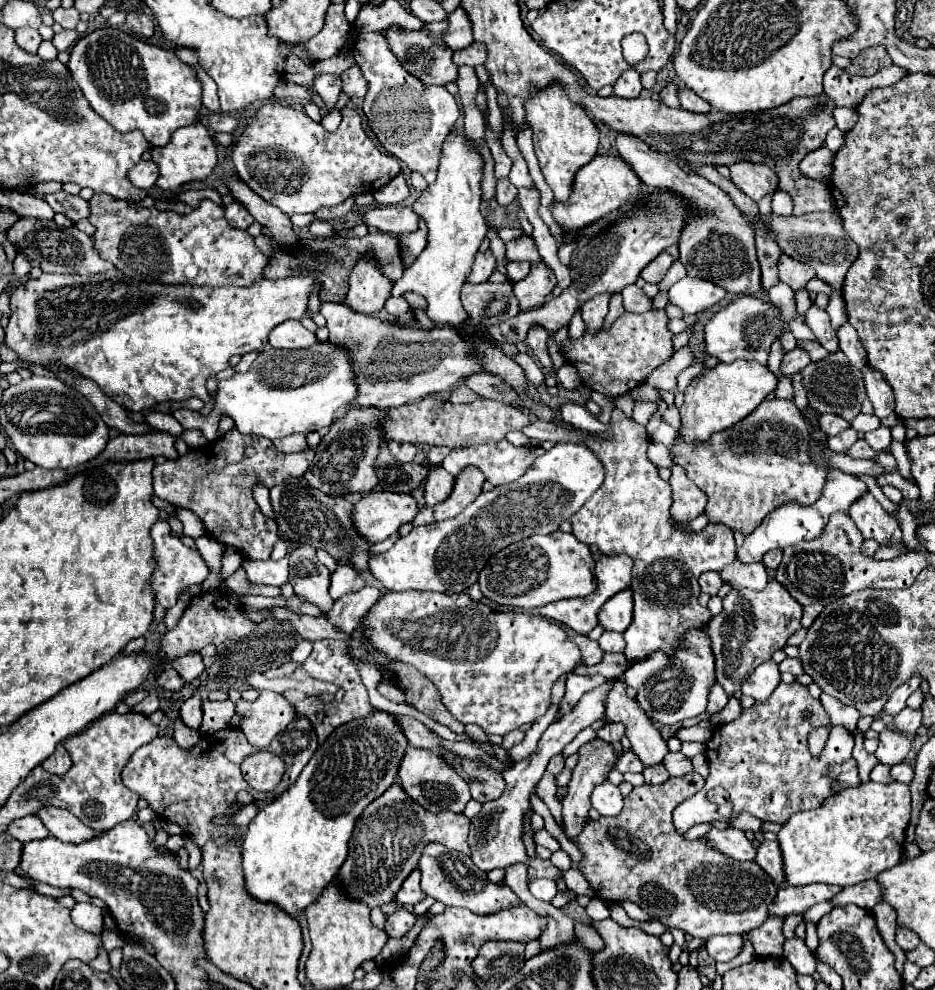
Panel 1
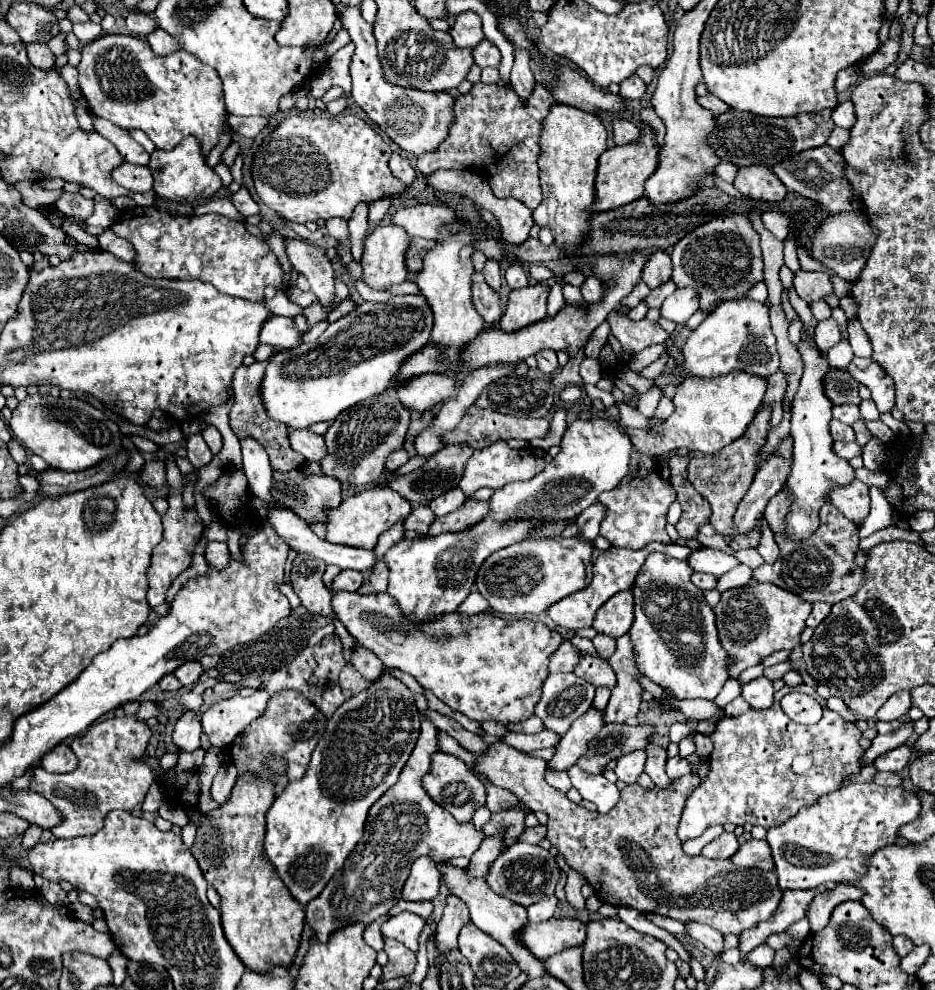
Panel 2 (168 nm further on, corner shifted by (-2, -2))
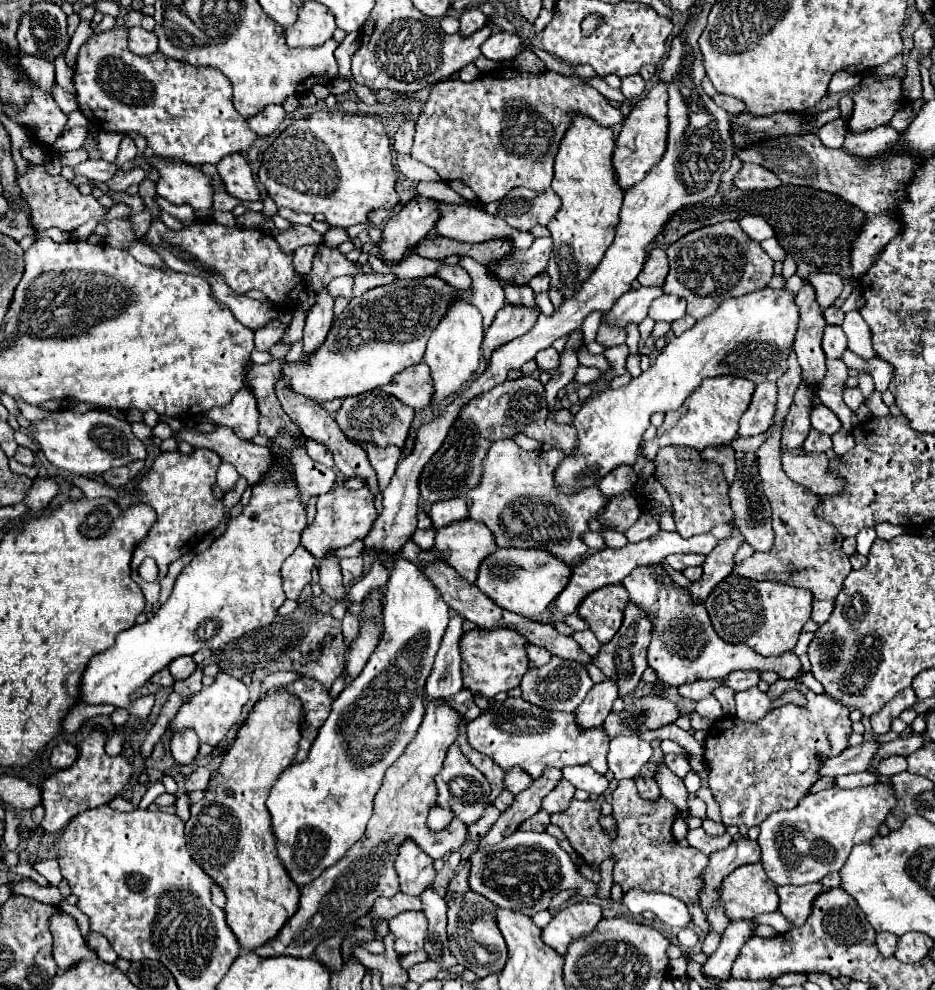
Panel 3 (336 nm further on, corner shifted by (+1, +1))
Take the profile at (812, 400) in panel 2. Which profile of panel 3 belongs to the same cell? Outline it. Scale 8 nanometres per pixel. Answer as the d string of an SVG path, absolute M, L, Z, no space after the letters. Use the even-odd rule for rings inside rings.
M806 280L796 296L796 304L800 308L800 324L794 340L794 352L802 366L802 378L818 388L826 374L826 356L820 346L826 320L816 300L816 292Z

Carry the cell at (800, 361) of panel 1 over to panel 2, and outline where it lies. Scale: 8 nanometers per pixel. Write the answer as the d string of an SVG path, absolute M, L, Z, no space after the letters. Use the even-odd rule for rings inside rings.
M779 369L775 375L771 375L771 379L767 379L769 387L767 387L767 393L765 393L765 399L763 399L763 407L769 407L773 401L783 401L783 395L785 395L785 389L787 389L787 377L783 375L783 371Z

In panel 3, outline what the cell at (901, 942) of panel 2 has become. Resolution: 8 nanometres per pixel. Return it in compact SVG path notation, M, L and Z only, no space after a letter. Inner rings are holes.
M876 934L876 948L882 956L892 956L896 950L898 936L894 934Z

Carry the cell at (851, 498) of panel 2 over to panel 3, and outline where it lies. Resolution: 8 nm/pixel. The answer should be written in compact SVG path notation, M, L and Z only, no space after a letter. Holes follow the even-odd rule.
M782 448L780 454L782 468L792 482L806 486L814 494L836 494L842 490L844 480L830 474L825 453L812 454L804 452L802 448L796 450Z

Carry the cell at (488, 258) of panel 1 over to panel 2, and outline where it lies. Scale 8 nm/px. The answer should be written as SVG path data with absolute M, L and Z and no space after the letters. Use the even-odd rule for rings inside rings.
M487 261L481 273L483 273L483 277L485 277L487 285L491 285L495 291L499 291L499 287L501 287L501 273L499 273L499 263L495 263L495 261Z

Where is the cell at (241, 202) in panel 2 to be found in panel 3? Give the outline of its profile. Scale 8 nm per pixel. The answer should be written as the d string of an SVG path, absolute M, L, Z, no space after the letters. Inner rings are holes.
M230 154L218 162L218 174L224 180L228 194L242 202L260 200L260 190L254 182L252 168L242 154Z

